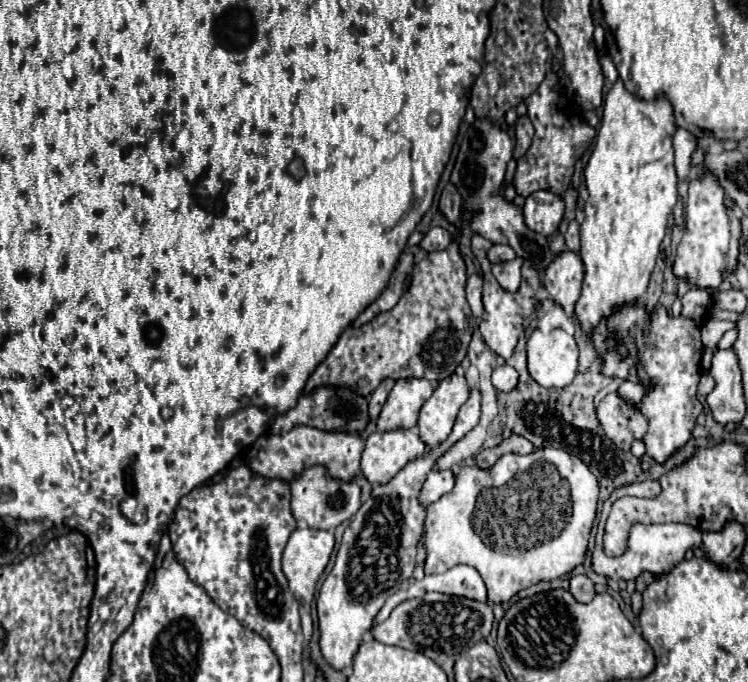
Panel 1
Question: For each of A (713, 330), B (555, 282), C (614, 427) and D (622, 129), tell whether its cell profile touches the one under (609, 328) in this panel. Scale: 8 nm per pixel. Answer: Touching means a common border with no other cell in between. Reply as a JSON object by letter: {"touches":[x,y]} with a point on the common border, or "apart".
{"A":{"touches":[701,335]},"B":"apart","C":{"touches":[646,419]},"D":{"touches":[610,315]}}

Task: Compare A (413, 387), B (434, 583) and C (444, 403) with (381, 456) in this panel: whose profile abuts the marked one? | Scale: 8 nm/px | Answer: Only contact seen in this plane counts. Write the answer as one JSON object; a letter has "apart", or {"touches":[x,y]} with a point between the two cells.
{"A":{"touches":[396,429]},"B":"apart","C":{"touches":[420,437]}}

